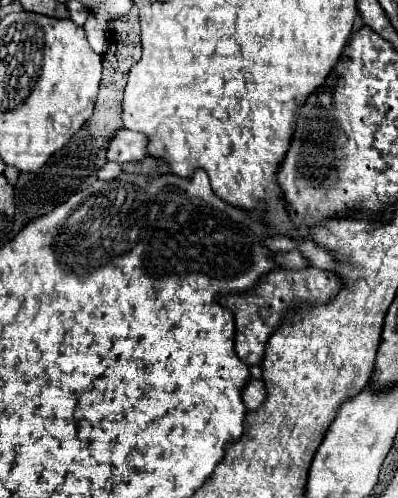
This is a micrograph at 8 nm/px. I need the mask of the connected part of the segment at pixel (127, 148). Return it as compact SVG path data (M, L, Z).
M118 130L108 148L108 160L114 162L130 162L144 160L148 156L148 136L132 130Z

